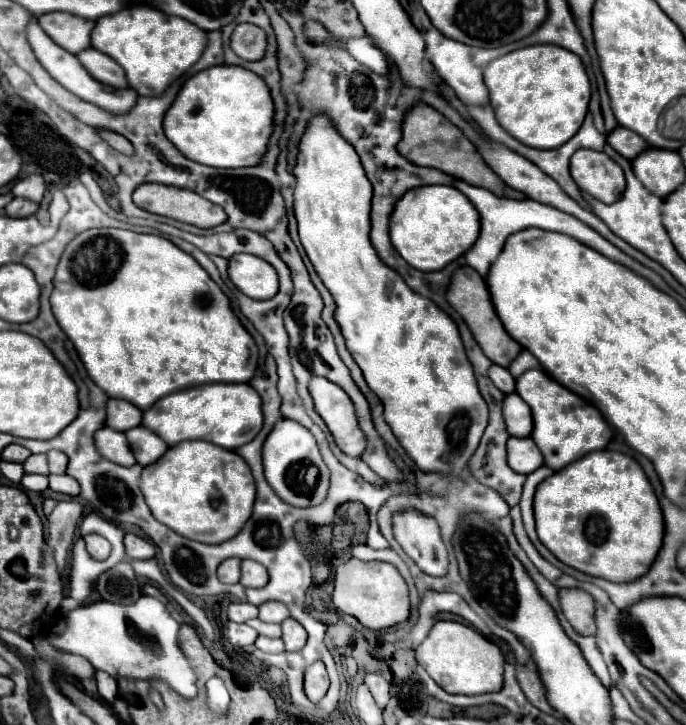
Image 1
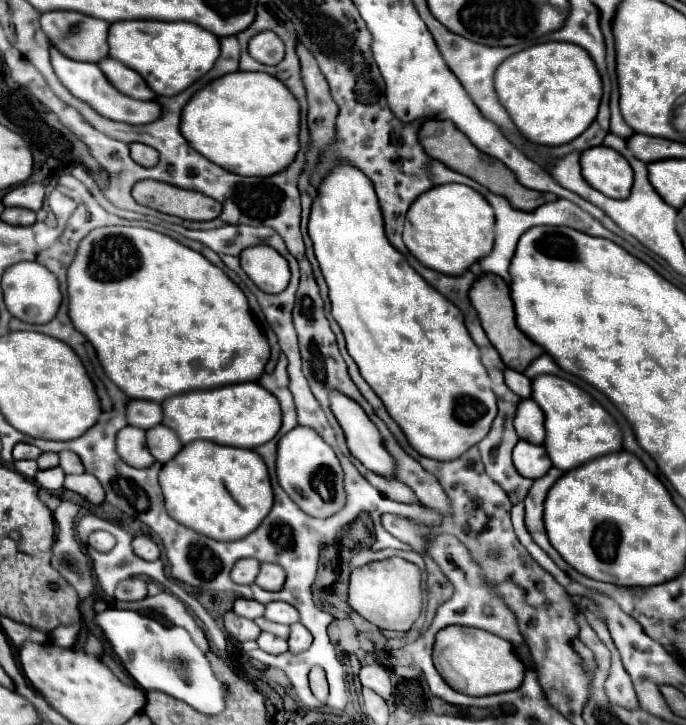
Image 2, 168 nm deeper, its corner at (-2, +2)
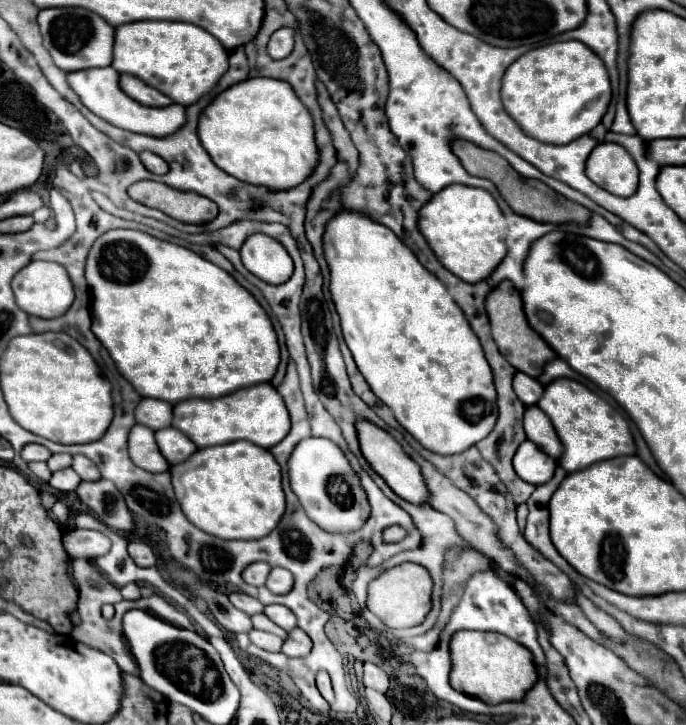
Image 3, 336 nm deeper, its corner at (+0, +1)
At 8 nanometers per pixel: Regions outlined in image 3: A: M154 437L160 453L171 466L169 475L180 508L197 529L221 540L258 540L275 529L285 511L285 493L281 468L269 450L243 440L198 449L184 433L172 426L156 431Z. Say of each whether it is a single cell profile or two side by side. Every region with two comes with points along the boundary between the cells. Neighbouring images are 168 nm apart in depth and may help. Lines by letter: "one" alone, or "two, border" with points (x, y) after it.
A: two, border (198, 449), (181, 462), (171, 466)

